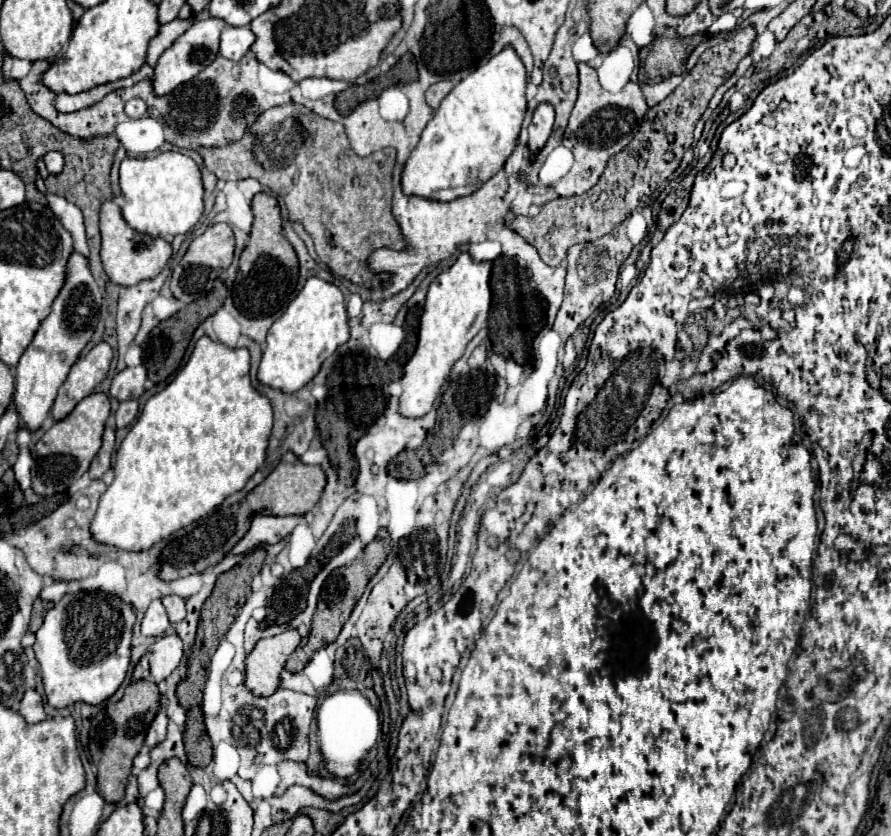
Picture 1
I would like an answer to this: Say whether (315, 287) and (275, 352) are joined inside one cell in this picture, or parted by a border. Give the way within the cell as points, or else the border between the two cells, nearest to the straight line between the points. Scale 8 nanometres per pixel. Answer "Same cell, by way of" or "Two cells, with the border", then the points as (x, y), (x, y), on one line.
Same cell, by way of (289, 334)

